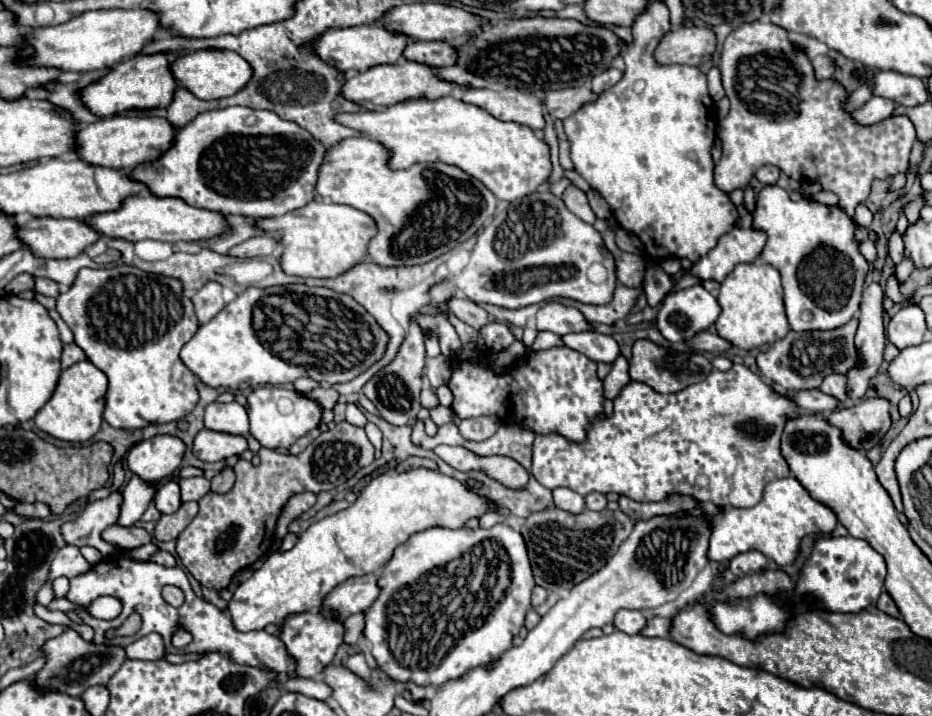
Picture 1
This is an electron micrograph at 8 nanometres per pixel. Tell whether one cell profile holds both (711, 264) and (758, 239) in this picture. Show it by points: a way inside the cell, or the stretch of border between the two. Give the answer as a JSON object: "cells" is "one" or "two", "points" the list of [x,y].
{"cells":"one","points":[[715,261],[740,252]]}

